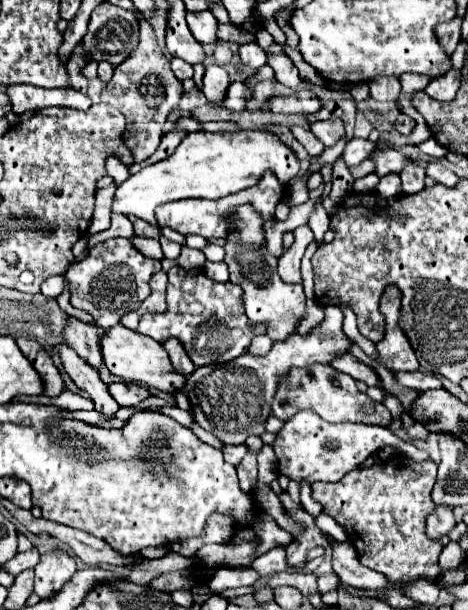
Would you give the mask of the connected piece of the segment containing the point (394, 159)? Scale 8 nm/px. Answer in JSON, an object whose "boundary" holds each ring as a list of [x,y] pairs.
{"boundary":[[[376,149],[376,151],[370,155],[370,159],[374,159],[374,163],[376,163],[376,173],[378,173],[380,177],[384,177],[384,175],[388,175],[388,173],[400,175],[400,171],[404,169],[406,163],[414,163],[414,165],[418,165],[418,167],[422,167],[422,169],[428,167],[426,161],[408,159],[408,157],[404,157],[404,155],[402,155],[400,151],[396,151],[396,149],[386,149],[386,151],[378,151],[378,149]]]}

